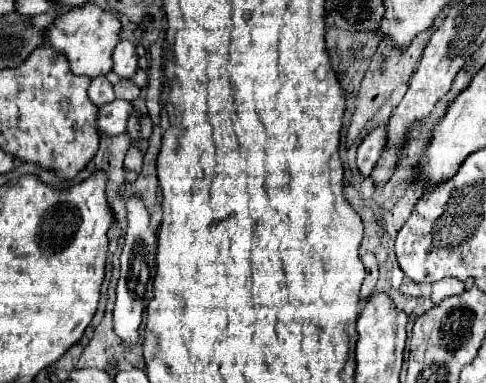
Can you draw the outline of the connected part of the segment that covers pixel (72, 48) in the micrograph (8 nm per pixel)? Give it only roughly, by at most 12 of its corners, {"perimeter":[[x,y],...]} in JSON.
{"perimeter":[[94,4],[62,12],[44,42],[74,74],[112,70],[120,20]]}

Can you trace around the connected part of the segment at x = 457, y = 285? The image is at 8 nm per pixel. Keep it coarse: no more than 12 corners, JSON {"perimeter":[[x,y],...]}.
{"perimeter":[[444,278],[432,284],[430,298],[440,304],[448,296],[460,296],[464,282]]}

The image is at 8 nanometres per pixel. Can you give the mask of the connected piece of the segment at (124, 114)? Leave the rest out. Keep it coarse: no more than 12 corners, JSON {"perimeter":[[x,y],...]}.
{"perimeter":[[114,100],[98,110],[98,130],[126,132],[132,102]]}

